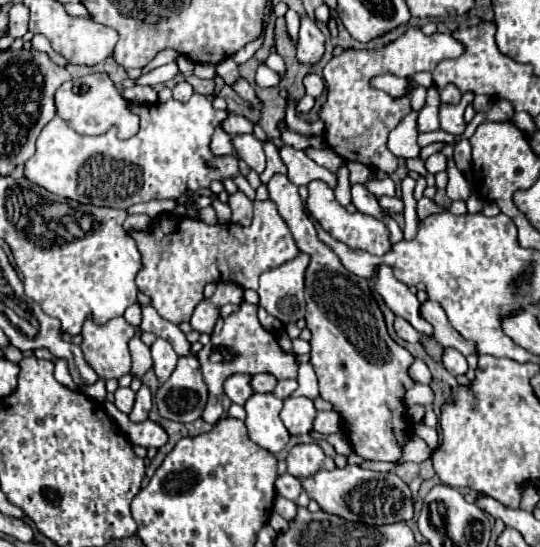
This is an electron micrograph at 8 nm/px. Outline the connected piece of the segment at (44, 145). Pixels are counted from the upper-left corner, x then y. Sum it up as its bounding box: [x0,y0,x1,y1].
[24,93,238,209]

